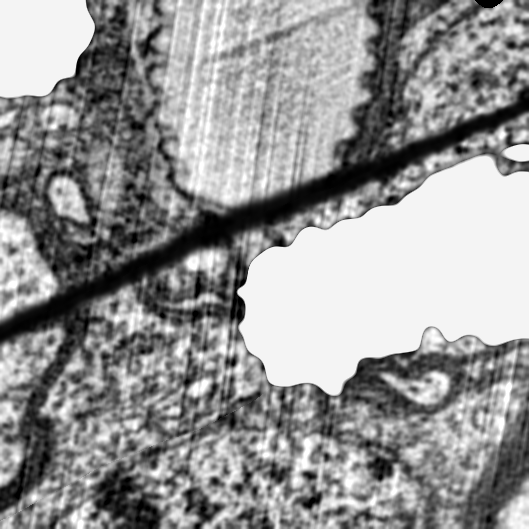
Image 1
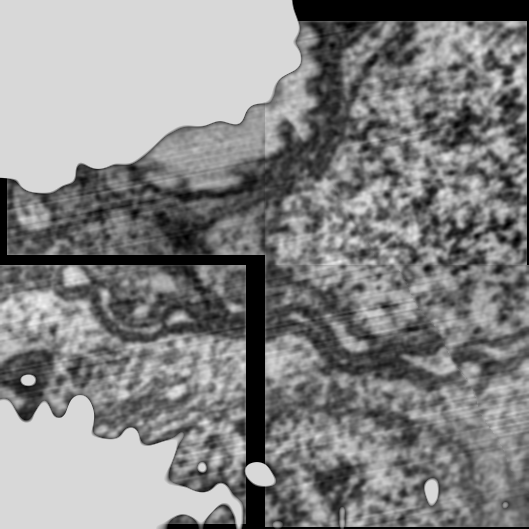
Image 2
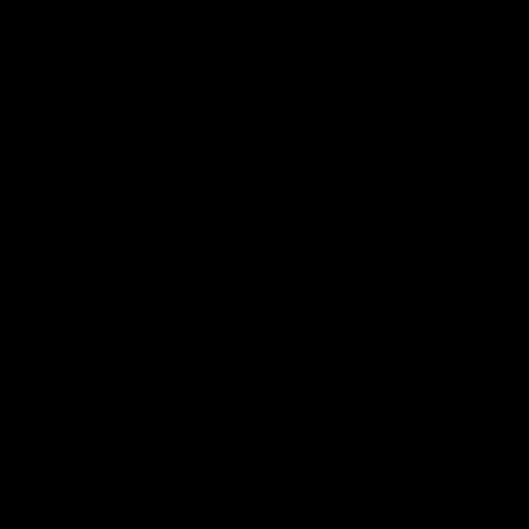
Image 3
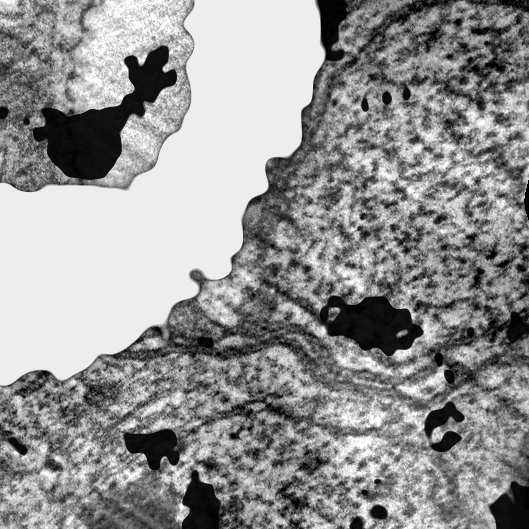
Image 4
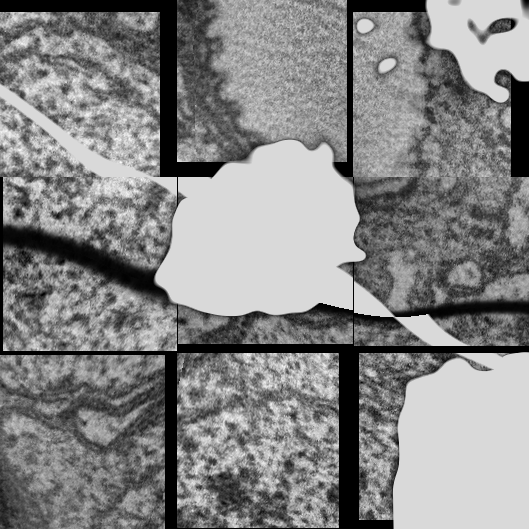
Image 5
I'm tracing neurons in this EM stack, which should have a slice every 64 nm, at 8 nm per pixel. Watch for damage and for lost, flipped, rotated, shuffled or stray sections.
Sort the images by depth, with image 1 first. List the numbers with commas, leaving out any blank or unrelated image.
1, 2, 5, 4

